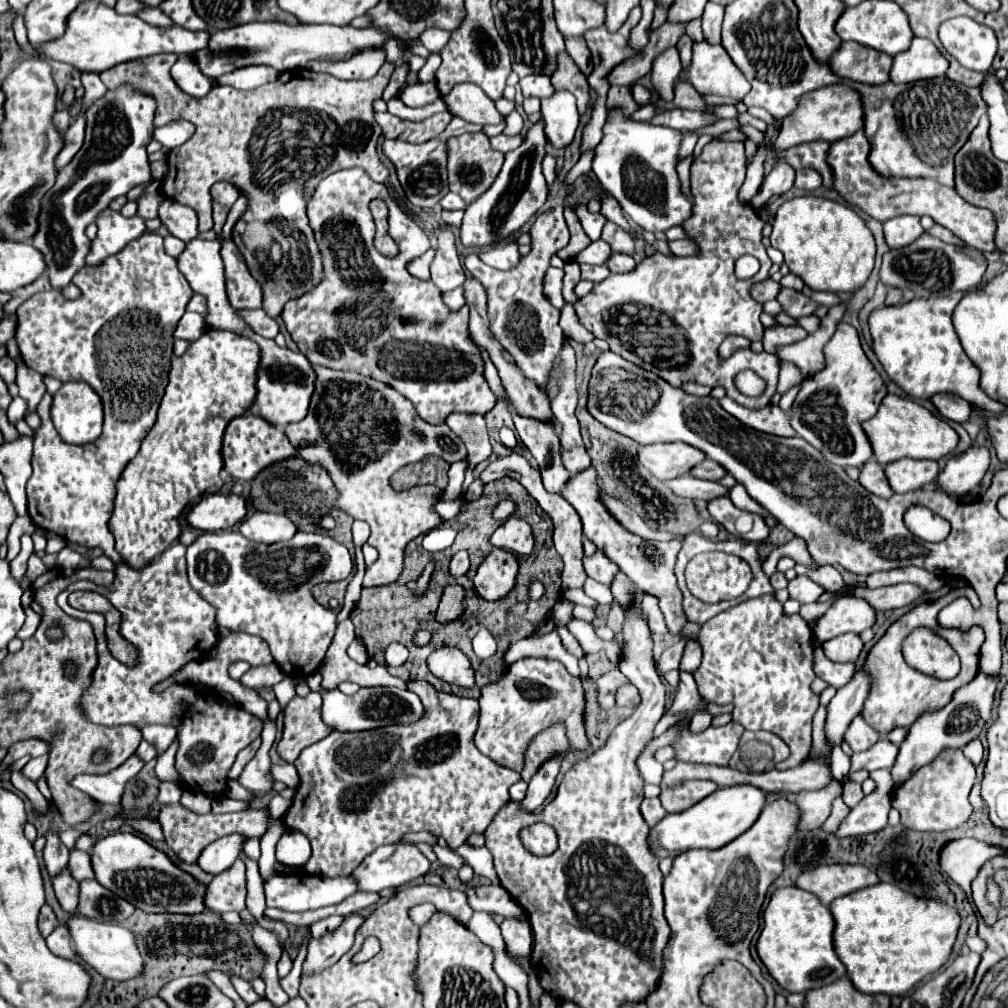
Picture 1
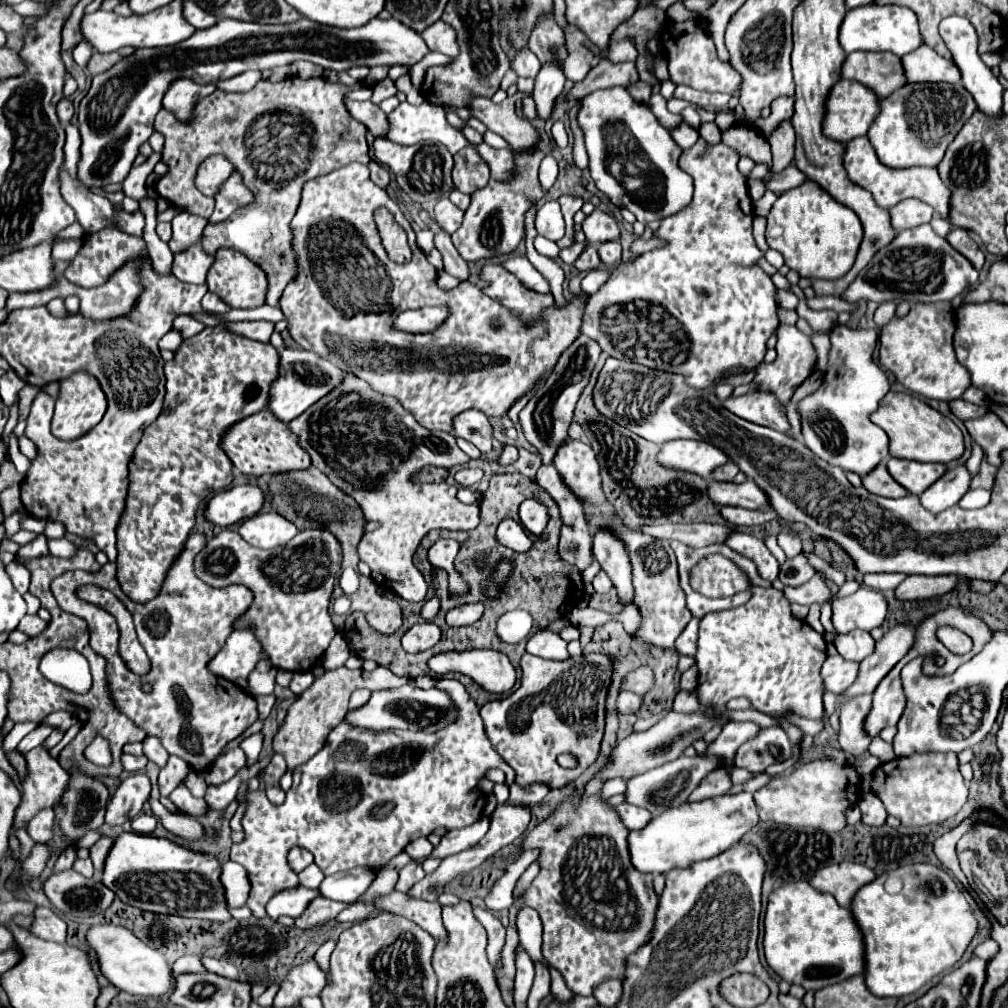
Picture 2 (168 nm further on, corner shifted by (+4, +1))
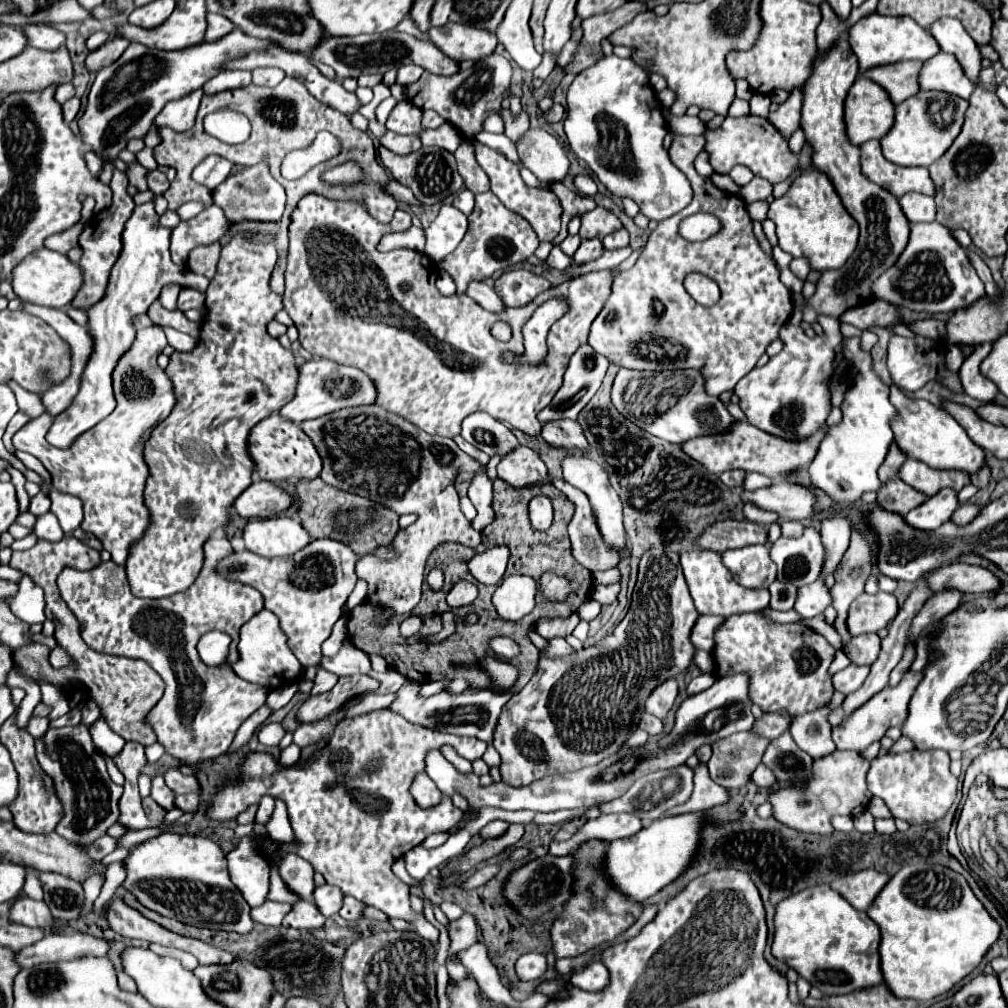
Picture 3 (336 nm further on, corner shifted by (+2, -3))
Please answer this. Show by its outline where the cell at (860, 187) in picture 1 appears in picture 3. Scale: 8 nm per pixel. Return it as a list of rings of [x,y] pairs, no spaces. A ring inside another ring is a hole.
[[[875,139],[861,145],[861,171],[869,181],[881,185],[897,199],[911,191],[935,197],[935,183],[925,167],[899,167],[887,161]]]

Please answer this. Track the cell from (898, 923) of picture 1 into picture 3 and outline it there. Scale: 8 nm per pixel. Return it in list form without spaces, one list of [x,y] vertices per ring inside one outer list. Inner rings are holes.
[[[941,865],[923,871],[903,867],[899,873],[891,877],[891,881],[879,893],[879,897],[875,897],[873,905],[867,909],[867,915],[881,929],[879,953],[883,979],[889,991],[901,999],[929,1001],[931,997],[947,993],[955,983],[959,983],[979,965],[985,951],[999,937],[999,923],[985,911],[981,901],[973,895],[965,877]]]

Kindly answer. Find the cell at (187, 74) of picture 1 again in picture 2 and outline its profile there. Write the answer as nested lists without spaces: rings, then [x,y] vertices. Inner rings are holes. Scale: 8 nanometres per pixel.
[[[179,79],[179,81],[173,81],[169,91],[165,93],[163,107],[169,109],[177,117],[177,121],[189,123],[193,105],[213,91],[215,91],[215,85],[197,85],[189,79]]]

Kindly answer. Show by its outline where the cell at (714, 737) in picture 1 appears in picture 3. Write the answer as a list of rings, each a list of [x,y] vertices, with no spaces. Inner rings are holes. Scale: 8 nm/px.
[[[763,713],[763,717],[755,721],[755,725],[753,725],[751,731],[757,737],[763,737],[763,739],[773,741],[783,731],[787,731],[789,721],[791,721],[791,717],[789,715],[783,715],[783,713]]]

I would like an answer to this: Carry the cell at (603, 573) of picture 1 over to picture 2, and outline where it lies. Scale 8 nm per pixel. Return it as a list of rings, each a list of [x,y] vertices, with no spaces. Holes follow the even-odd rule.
[[[599,571],[597,577],[593,579],[593,589],[595,589],[595,593],[607,593],[611,587],[613,587],[611,579],[609,579],[603,571]]]

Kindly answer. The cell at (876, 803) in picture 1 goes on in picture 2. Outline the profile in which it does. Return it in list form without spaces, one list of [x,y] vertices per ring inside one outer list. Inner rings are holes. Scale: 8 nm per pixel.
[[[865,793],[859,801],[859,809],[861,809],[861,821],[873,827],[881,827],[887,819],[887,811],[883,807],[883,803],[873,795],[873,793]]]

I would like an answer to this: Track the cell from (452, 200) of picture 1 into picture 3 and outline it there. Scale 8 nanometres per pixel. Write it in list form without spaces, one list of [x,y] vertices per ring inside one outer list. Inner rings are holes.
[[[461,189],[461,191],[455,195],[453,205],[455,205],[459,211],[463,211],[465,215],[469,215],[469,213],[473,211],[473,193],[467,191],[467,189]]]

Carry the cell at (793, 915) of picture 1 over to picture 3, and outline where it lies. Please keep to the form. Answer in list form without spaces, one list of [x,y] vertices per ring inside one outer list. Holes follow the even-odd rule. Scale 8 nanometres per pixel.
[[[829,885],[807,887],[787,899],[783,899],[775,909],[775,933],[771,943],[771,953],[787,967],[795,969],[799,977],[807,979],[813,987],[823,991],[823,995],[847,995],[851,991],[873,987],[883,983],[883,975],[879,969],[879,927],[867,917],[867,913],[853,909],[839,893],[835,893]]]

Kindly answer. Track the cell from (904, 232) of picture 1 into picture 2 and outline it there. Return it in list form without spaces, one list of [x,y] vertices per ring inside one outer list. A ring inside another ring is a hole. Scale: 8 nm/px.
[[[905,199],[905,201],[899,201],[893,209],[889,209],[889,213],[891,213],[893,227],[897,231],[903,231],[903,229],[911,229],[917,225],[929,223],[933,217],[933,207],[917,199]]]

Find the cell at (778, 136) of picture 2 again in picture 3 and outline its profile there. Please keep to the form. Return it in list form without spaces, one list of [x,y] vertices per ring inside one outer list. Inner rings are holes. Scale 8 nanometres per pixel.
[[[799,89],[791,91],[791,97],[779,105],[775,113],[769,113],[769,123],[781,133],[783,139],[789,139],[801,125],[799,125],[799,109],[801,109],[801,93]]]

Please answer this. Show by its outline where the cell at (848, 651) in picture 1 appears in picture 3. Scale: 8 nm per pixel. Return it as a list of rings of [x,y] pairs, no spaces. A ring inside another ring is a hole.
[[[869,633],[869,635],[851,637],[843,651],[851,659],[851,663],[871,665],[879,657],[879,649],[881,649],[881,639],[875,633]]]

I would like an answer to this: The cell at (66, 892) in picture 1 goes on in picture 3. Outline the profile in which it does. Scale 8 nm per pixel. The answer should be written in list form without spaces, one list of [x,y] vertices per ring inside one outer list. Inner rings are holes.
[[[85,725],[61,729],[51,727],[45,739],[37,741],[35,747],[39,765],[53,779],[55,795],[63,805],[63,817],[57,823],[55,833],[79,847],[93,845],[117,821],[119,817],[117,803],[123,789],[111,781],[103,757],[97,755],[95,751],[89,729]]]

